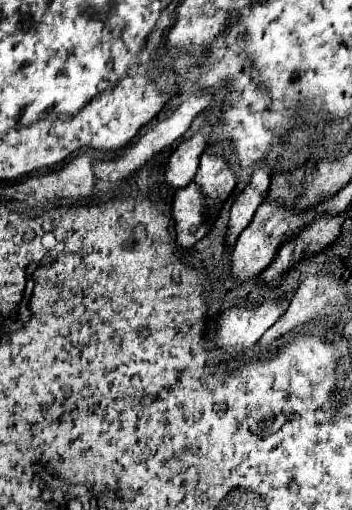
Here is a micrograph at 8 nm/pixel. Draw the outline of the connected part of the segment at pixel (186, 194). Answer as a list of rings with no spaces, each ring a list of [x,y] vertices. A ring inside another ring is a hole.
[[[195,182],[177,190],[173,202],[173,218],[175,218],[177,242],[181,246],[193,246],[209,232],[211,224],[201,222],[205,208],[207,208],[205,196],[201,194],[201,188]]]

